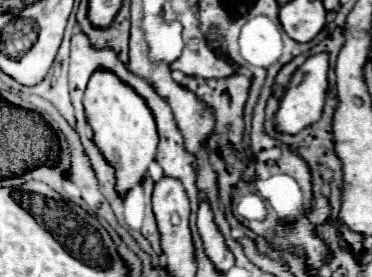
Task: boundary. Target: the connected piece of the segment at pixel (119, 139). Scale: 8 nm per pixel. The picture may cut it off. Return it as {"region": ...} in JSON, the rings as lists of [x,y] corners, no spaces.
{"region":[[[96,71],[92,75],[84,95],[84,113],[86,123],[92,129],[90,139],[100,149],[102,157],[114,167],[116,193],[124,197],[136,183],[146,179],[148,165],[156,157],[158,133],[154,117],[144,99],[110,71]]]}

